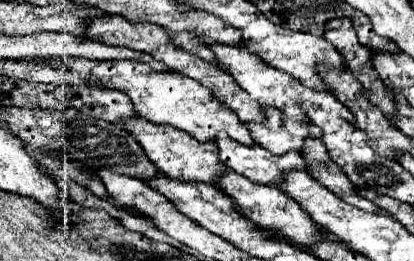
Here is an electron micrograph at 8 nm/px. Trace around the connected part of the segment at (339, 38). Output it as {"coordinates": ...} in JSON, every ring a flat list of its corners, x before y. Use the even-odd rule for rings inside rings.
{"coordinates":[[335,18,325,24,325,40,329,40,341,54,351,54,347,60,357,60,359,40,353,32,353,24,349,18]]}

